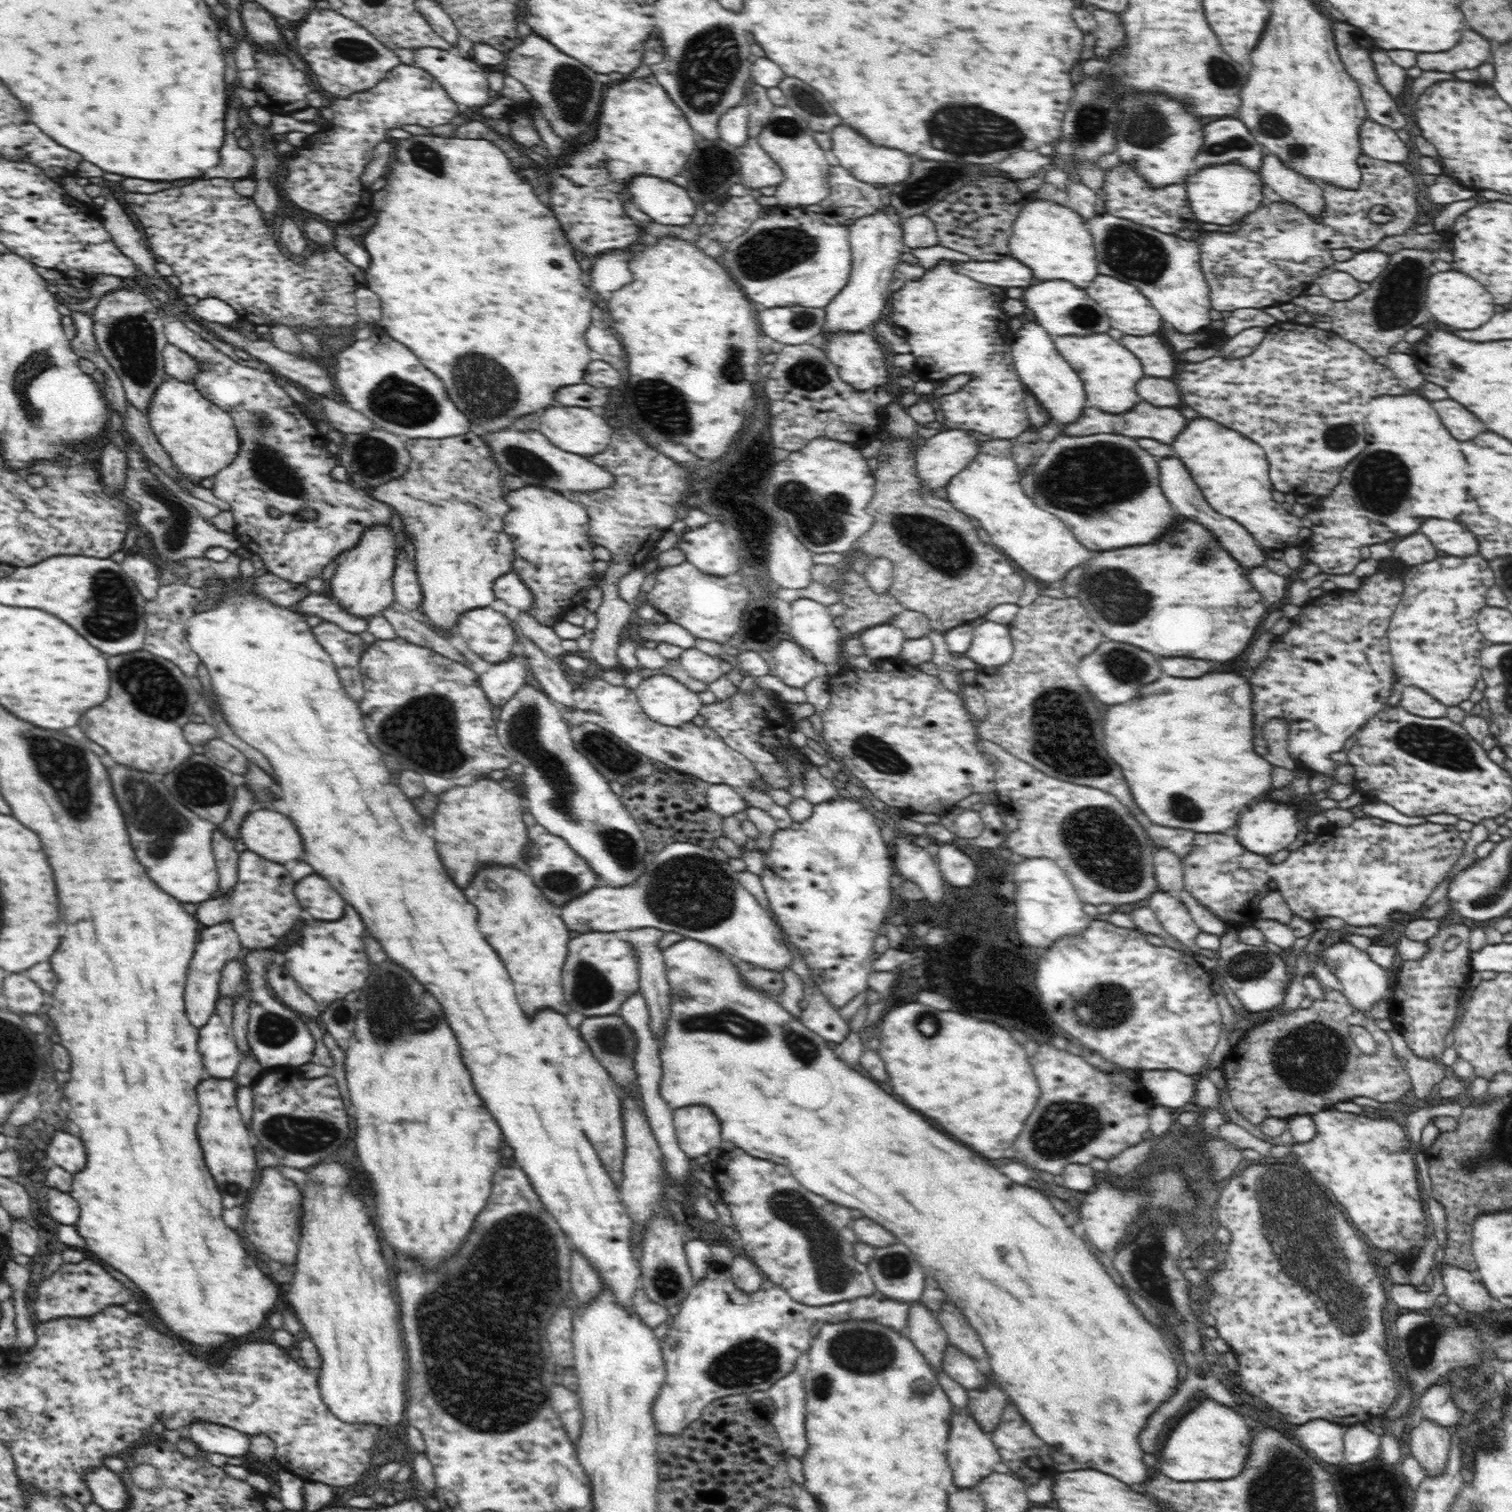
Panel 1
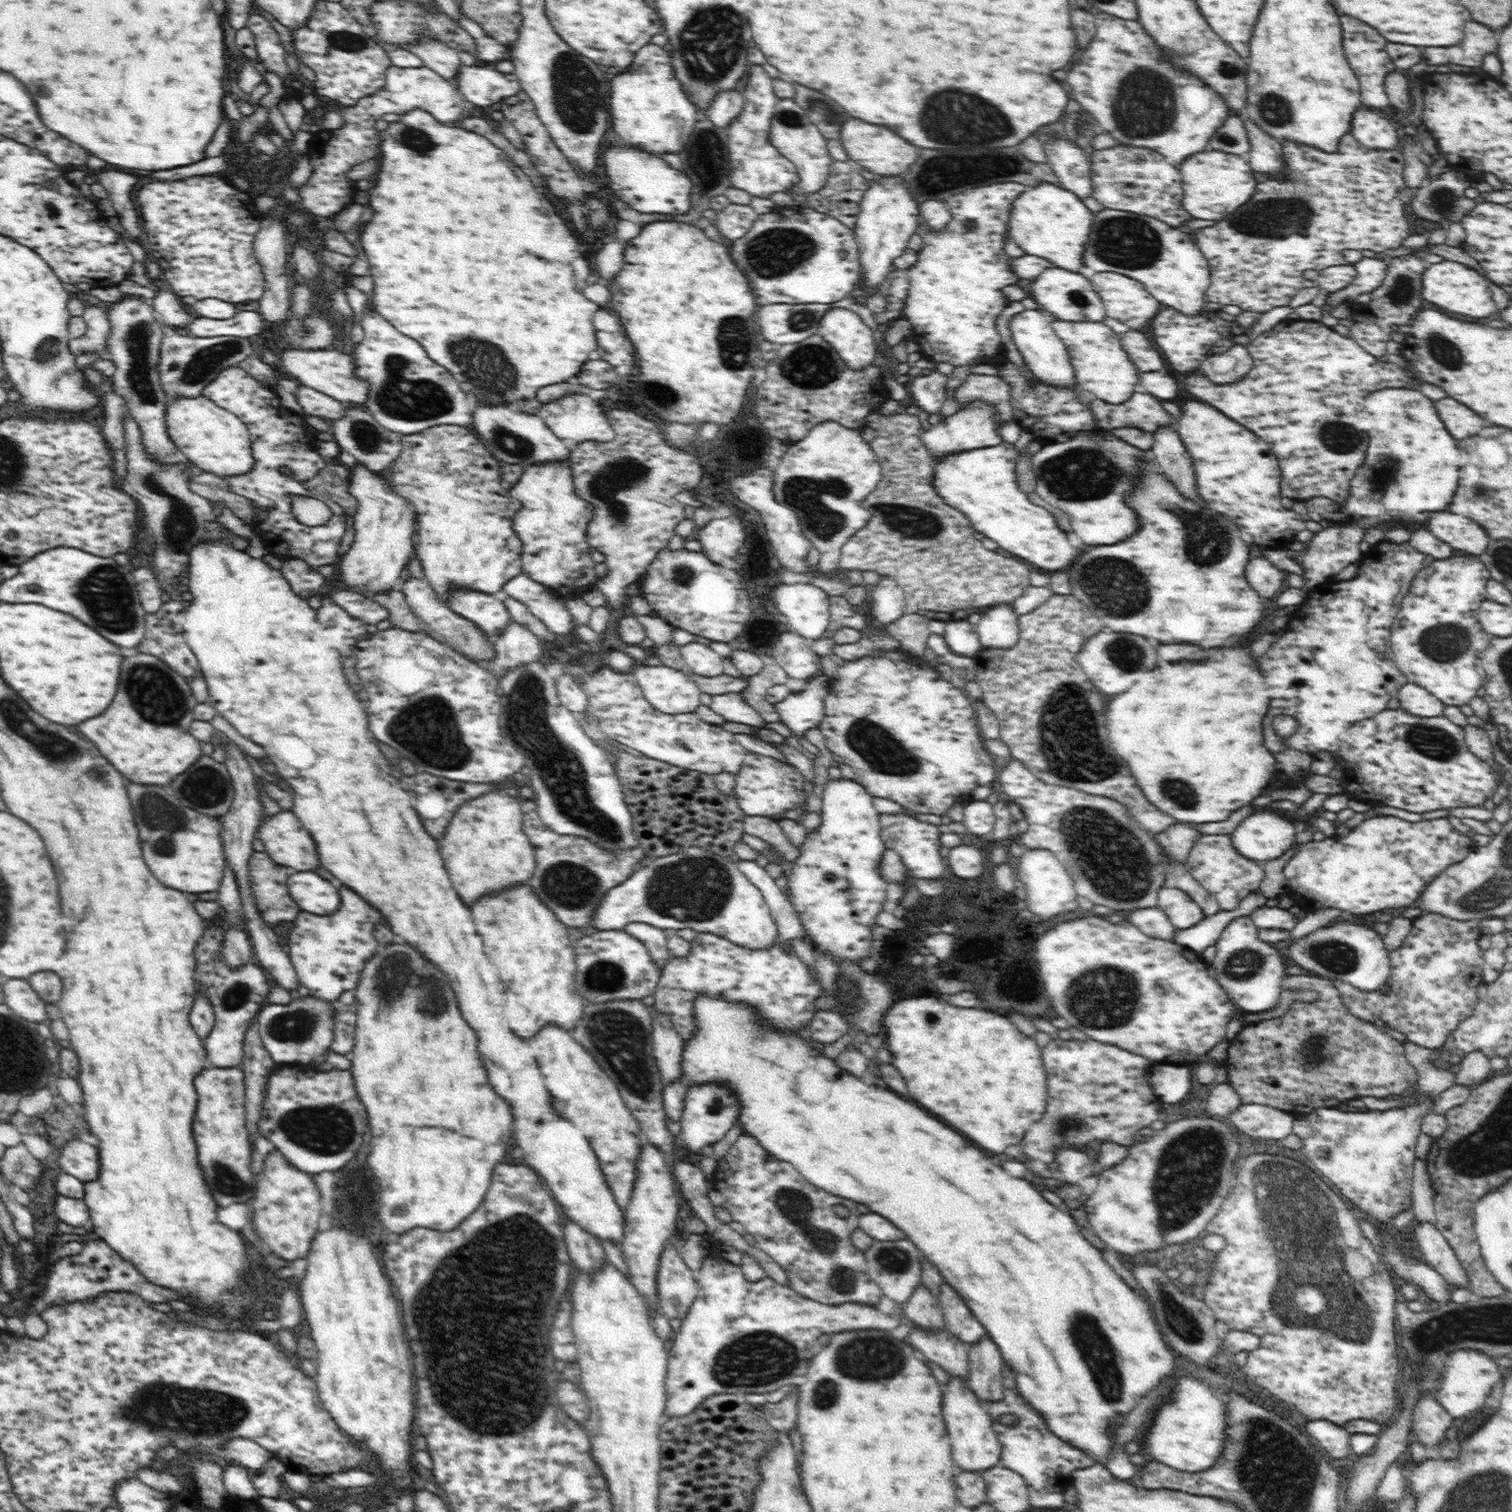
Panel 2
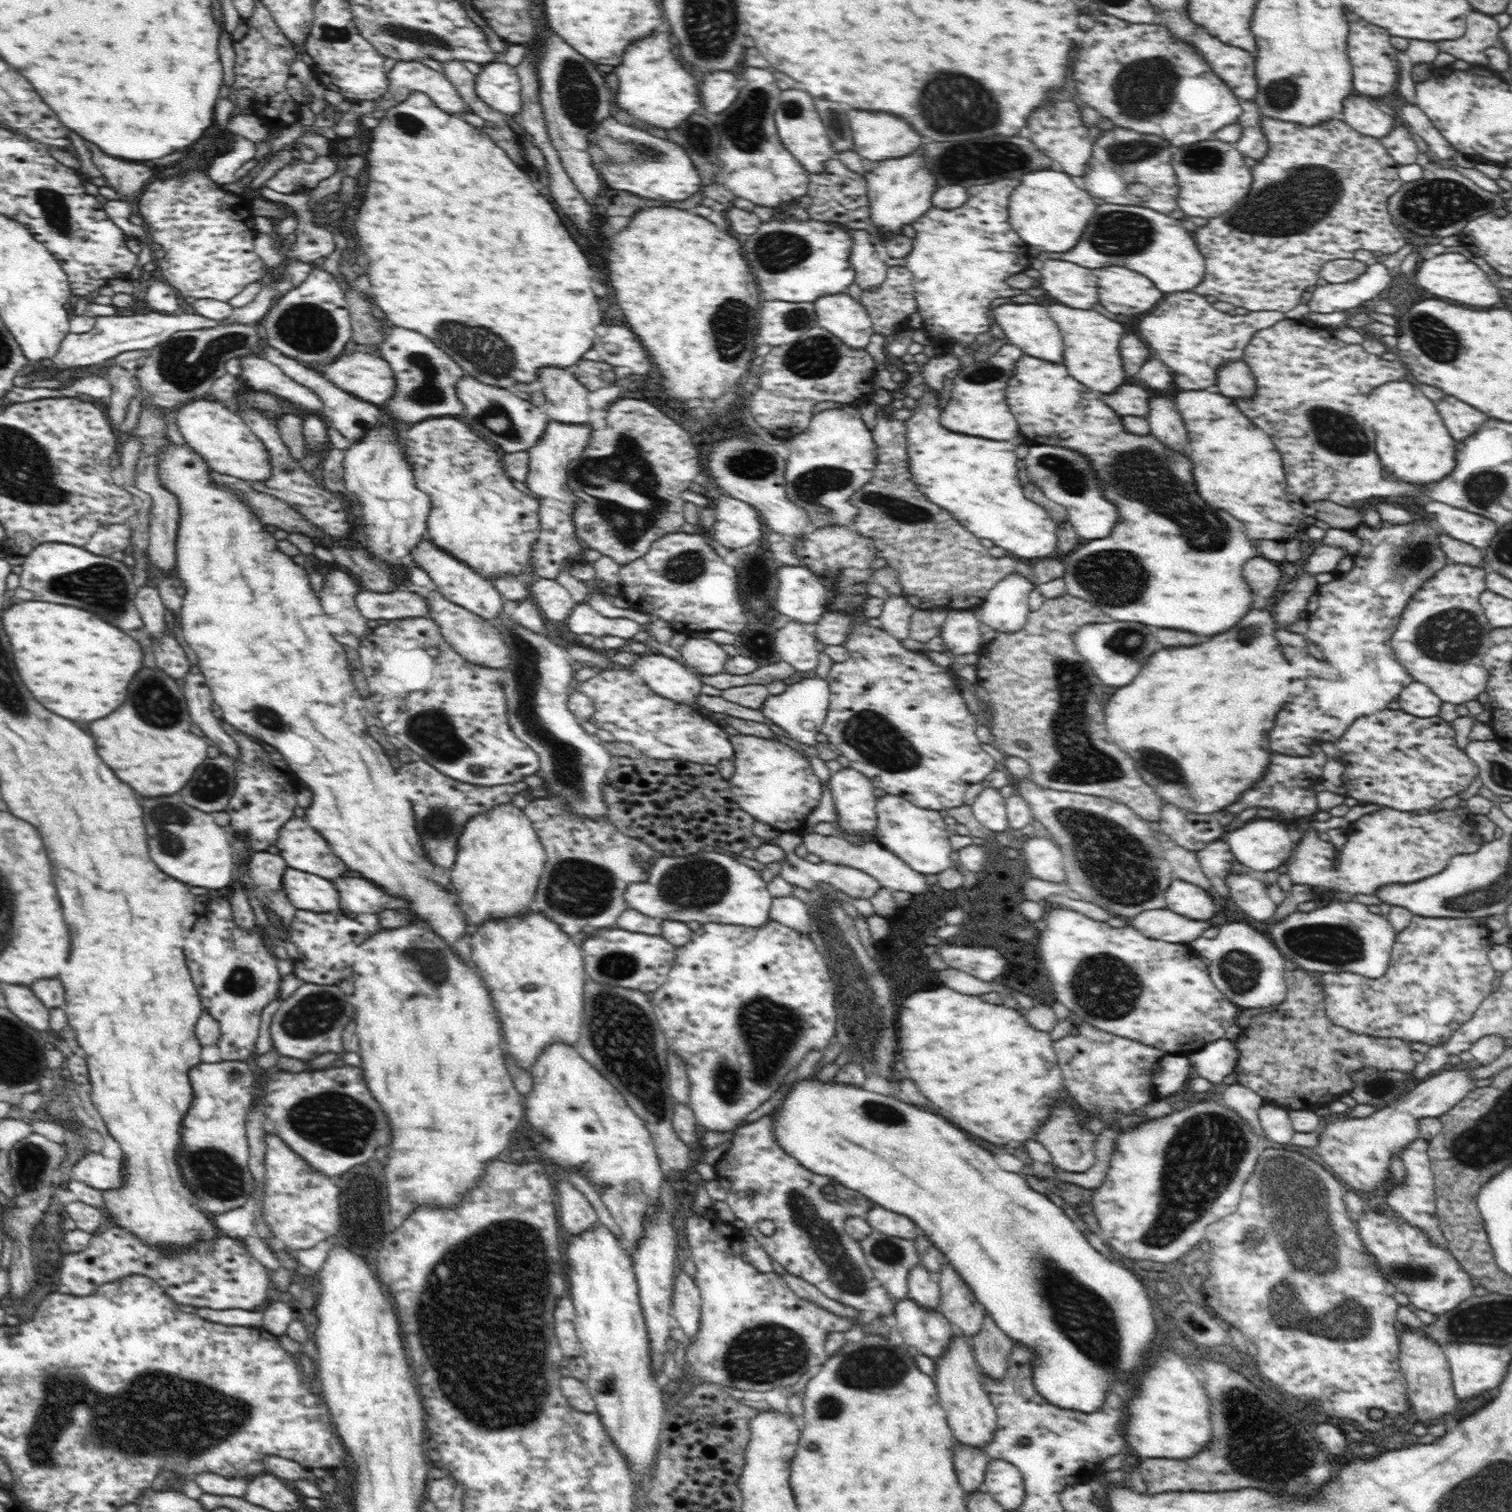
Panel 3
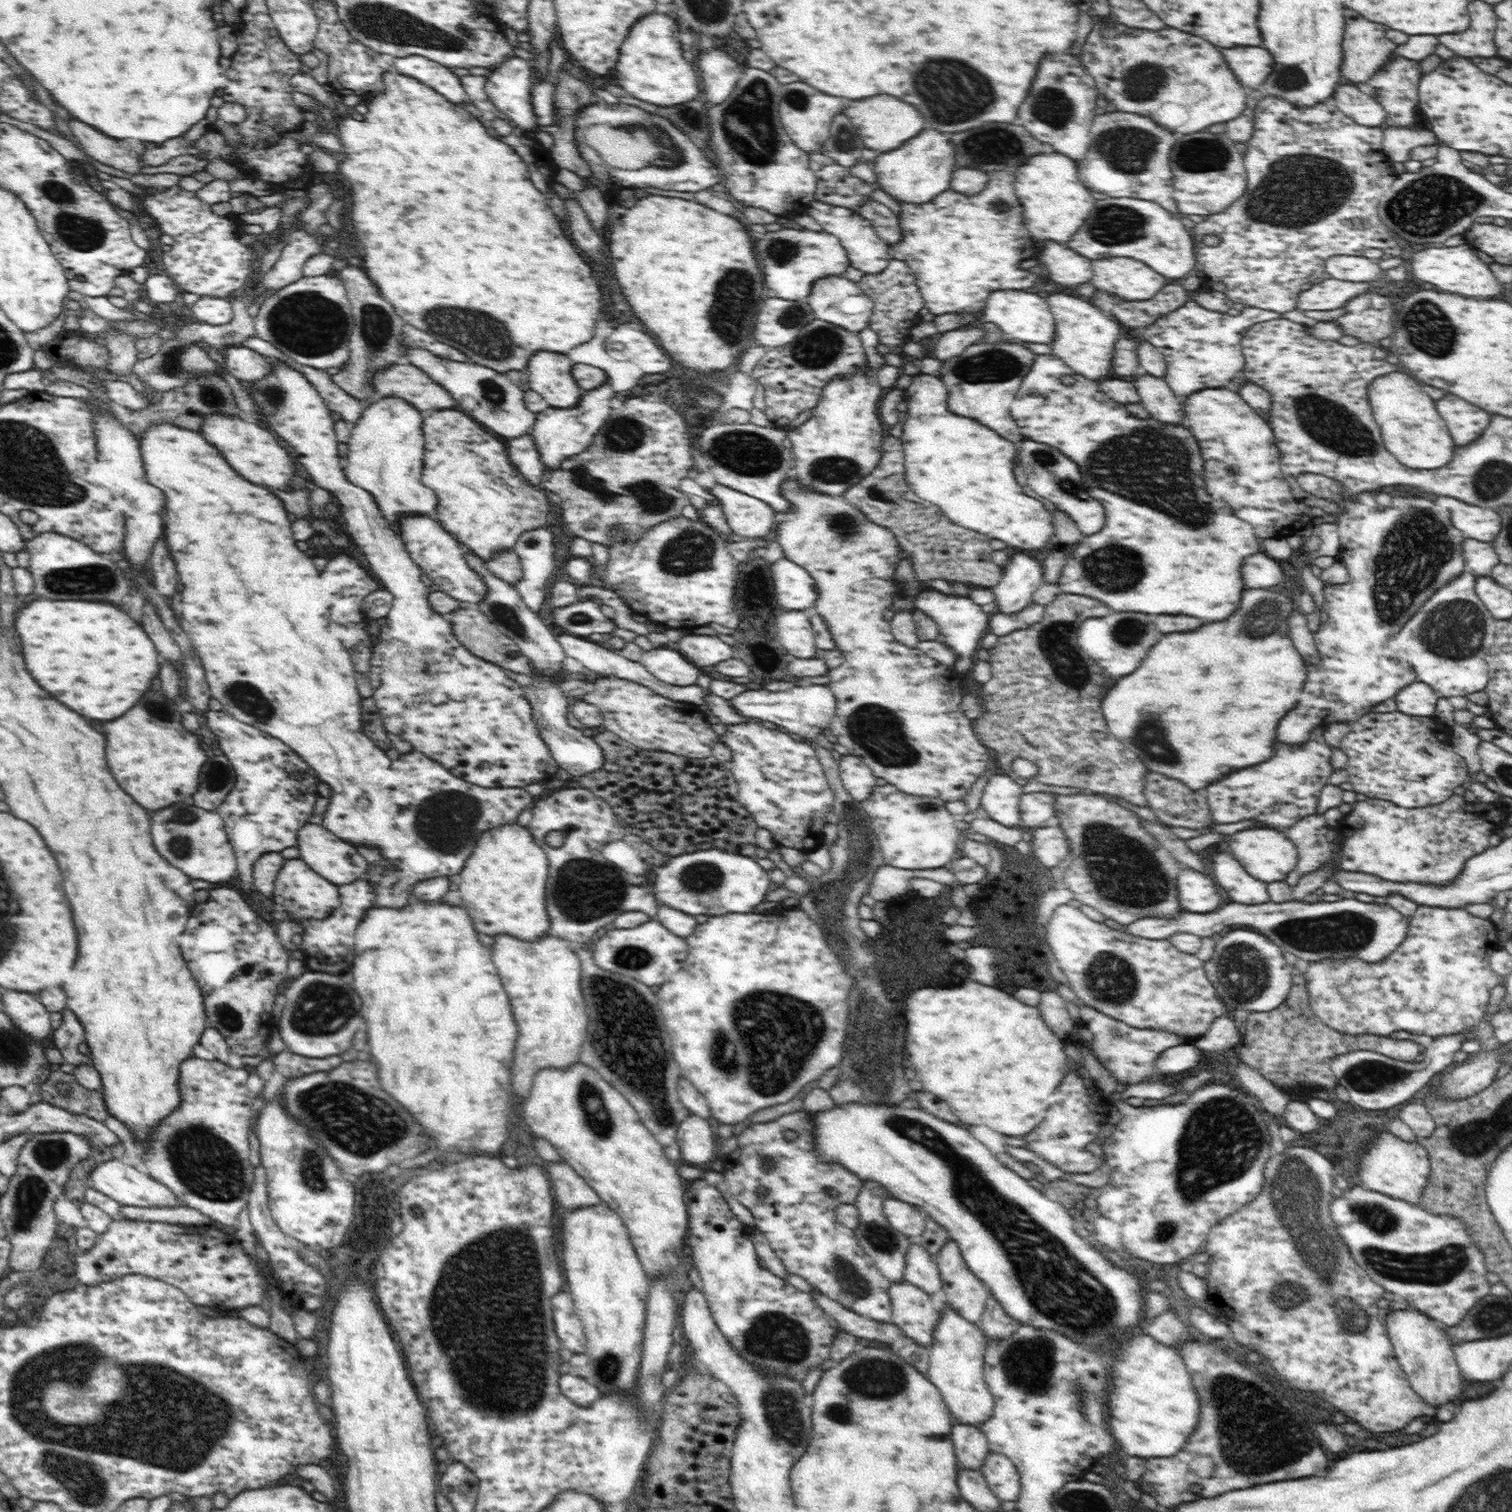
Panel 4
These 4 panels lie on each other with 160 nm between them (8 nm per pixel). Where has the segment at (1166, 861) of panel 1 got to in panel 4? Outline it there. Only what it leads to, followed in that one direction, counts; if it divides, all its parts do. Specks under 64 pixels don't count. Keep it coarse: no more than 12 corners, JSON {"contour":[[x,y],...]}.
{"contour":[[1158,771],[1144,794],[1164,824],[1198,830],[1213,822],[1204,789]]}

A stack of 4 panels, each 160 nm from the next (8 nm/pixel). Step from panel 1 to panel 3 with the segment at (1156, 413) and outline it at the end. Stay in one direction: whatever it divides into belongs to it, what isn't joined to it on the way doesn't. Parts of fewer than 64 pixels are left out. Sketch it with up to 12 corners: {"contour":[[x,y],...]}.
{"contour":[[1124,383],[1100,398],[1121,417],[1148,414],[1148,392]]}

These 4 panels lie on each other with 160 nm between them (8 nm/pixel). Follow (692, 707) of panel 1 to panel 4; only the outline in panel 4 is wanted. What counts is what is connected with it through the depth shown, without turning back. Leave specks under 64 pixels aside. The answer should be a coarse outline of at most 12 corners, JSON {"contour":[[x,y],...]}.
{"contour":[[671,645],[644,651],[639,660],[657,680],[696,685],[700,667]]}

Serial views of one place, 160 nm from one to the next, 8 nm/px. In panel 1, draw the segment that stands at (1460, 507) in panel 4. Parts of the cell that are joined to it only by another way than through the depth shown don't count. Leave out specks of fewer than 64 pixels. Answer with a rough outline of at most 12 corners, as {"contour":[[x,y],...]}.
{"contour":[[1426,520],[1420,528],[1450,556],[1472,556],[1478,540],[1454,520]]}

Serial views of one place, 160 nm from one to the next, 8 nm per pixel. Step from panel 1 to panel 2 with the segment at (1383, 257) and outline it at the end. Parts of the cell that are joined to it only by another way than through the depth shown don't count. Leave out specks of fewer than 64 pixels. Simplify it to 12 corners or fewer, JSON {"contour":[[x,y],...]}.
{"contour":[[1376,257],[1352,264],[1357,273],[1350,301],[1384,282],[1388,266]]}

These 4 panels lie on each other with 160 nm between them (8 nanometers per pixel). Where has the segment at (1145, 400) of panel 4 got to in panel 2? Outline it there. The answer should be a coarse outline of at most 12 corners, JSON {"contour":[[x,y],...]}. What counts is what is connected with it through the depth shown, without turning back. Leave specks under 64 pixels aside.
{"contour":[[1173,425],[1158,427],[1149,454],[1192,500],[1192,458]]}

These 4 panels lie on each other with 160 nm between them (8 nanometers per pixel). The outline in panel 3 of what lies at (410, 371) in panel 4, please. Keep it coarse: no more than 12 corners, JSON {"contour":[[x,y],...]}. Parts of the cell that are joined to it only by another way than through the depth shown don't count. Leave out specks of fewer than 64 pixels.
{"contour":[[355,351],[312,364],[338,388],[375,405],[394,396],[382,357]]}

